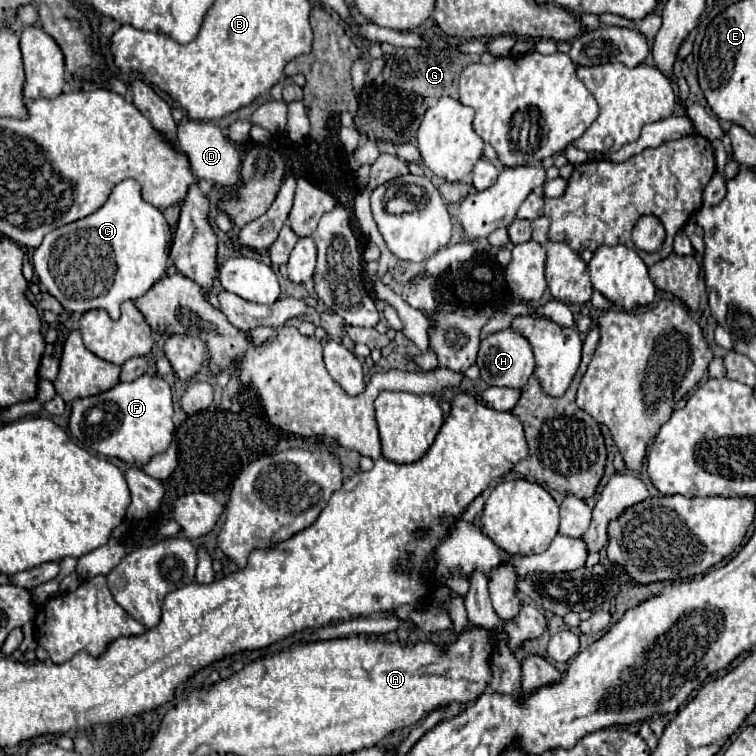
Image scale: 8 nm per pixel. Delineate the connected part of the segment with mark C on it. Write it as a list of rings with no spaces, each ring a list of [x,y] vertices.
[[[123,180],[117,184],[117,188],[113,188],[109,200],[97,212],[49,232],[33,254],[33,268],[47,292],[53,294],[65,306],[65,310],[83,314],[93,308],[105,308],[109,316],[117,320],[121,316],[119,306],[123,300],[143,296],[165,274],[169,246],[171,232],[163,214],[143,200],[137,180]]]

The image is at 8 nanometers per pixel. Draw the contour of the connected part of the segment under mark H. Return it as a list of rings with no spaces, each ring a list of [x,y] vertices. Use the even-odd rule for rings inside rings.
[[[507,328],[503,332],[495,332],[495,334],[487,336],[485,340],[481,340],[481,348],[479,348],[479,356],[477,356],[477,366],[481,370],[481,378],[489,386],[517,388],[519,390],[519,388],[525,386],[525,382],[533,374],[535,360],[533,360],[533,352],[529,348],[529,342],[523,336],[517,336],[511,328]]]

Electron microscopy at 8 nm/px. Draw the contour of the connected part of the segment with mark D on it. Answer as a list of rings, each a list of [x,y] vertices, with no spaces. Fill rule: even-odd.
[[[181,120],[177,124],[177,138],[179,138],[179,146],[181,150],[189,156],[191,168],[199,178],[207,178],[207,180],[215,180],[215,184],[219,188],[233,188],[241,182],[241,174],[239,174],[239,154],[235,150],[235,146],[223,136],[221,128],[217,128],[211,122],[197,122],[197,120]]]

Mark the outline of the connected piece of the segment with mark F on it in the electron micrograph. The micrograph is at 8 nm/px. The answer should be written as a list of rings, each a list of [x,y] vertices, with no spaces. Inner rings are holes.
[[[143,374],[133,382],[121,382],[97,396],[79,398],[73,402],[69,430],[85,450],[141,468],[153,456],[163,454],[173,440],[171,388],[161,376]]]

